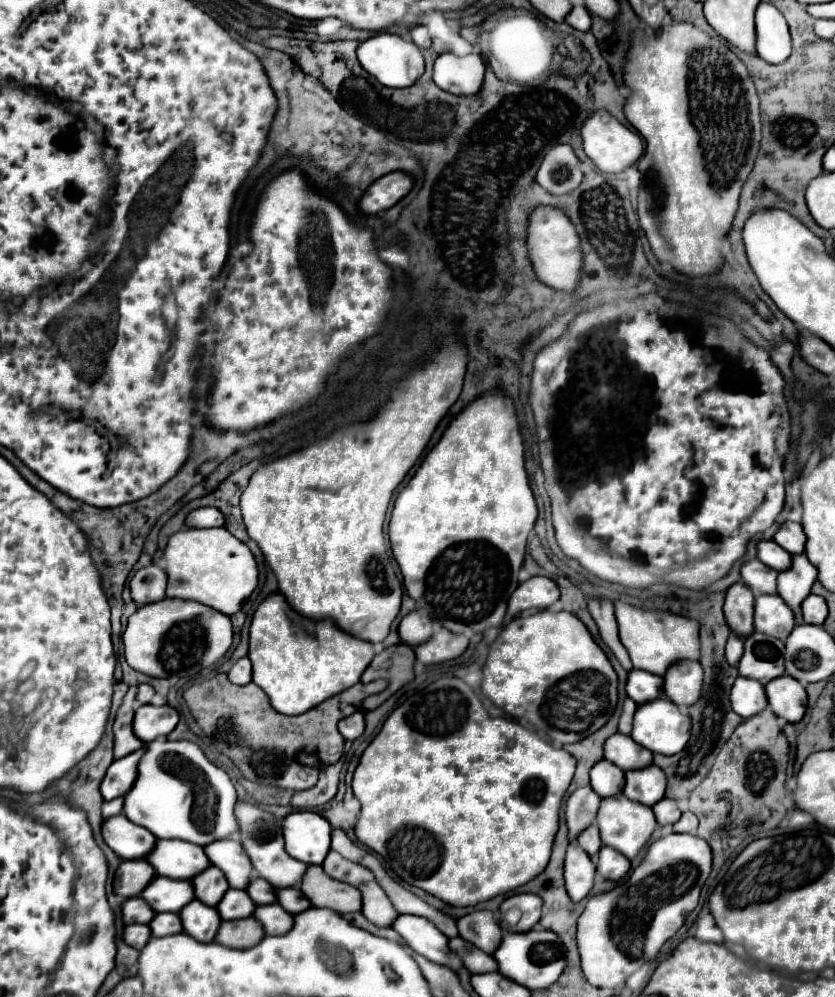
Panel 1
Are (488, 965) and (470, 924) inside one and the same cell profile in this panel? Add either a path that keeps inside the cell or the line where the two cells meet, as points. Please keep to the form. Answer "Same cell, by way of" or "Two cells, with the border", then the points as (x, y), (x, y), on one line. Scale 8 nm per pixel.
Two cells, with the border (458, 936), (462, 937), (465, 941), (470, 941), (473, 945), (475, 945), (476, 948), (482, 949), (485, 953), (492, 954)

